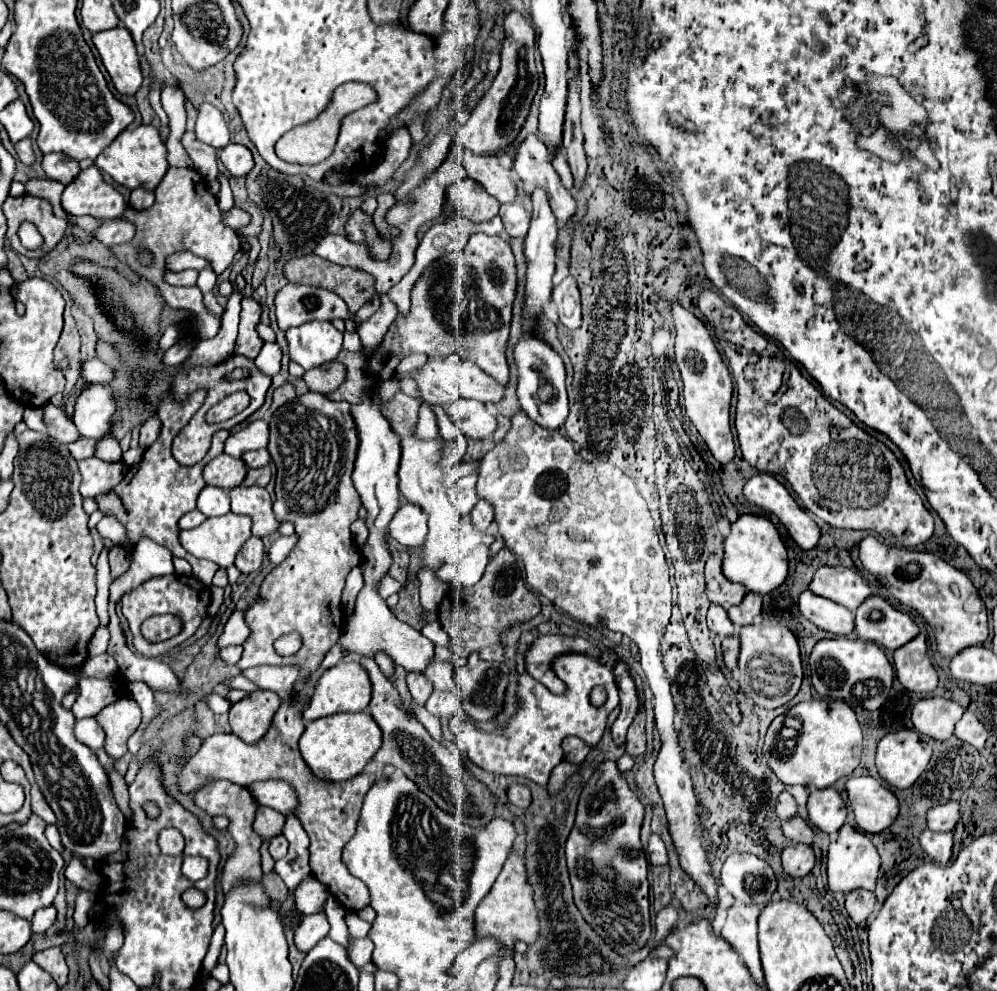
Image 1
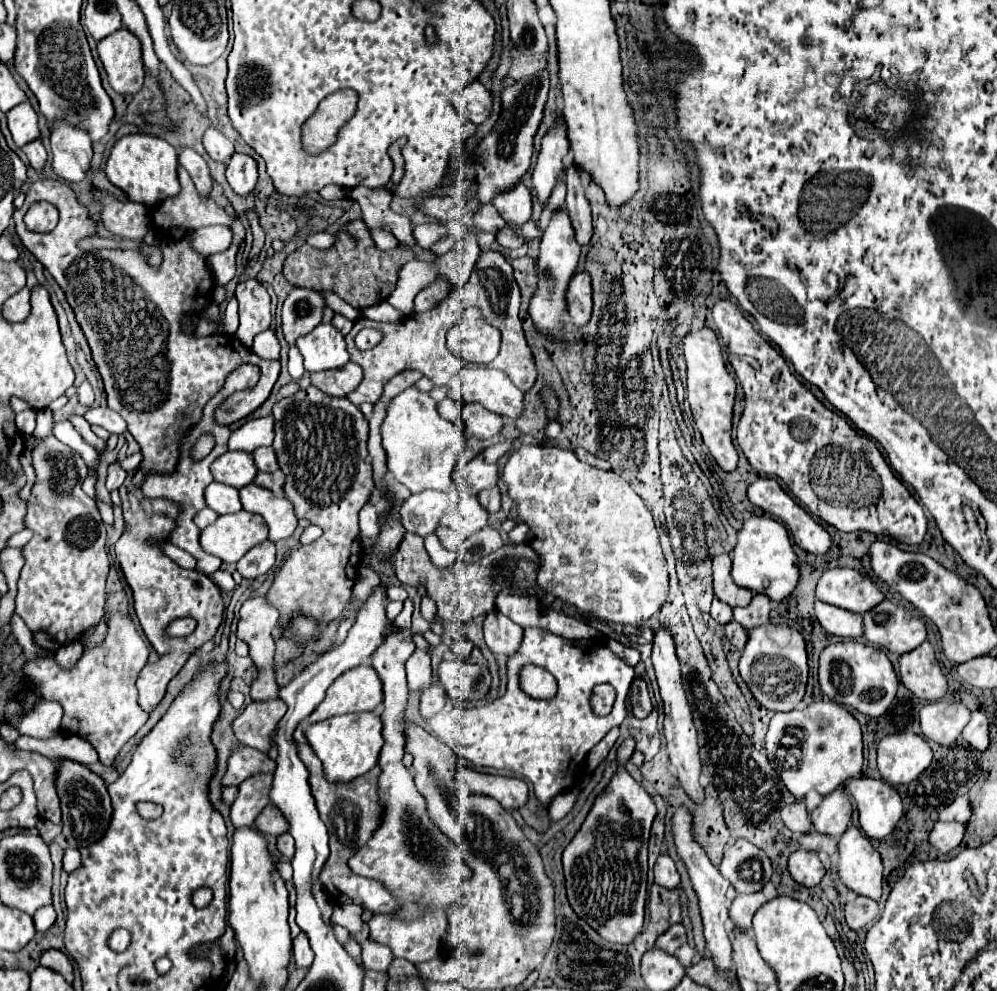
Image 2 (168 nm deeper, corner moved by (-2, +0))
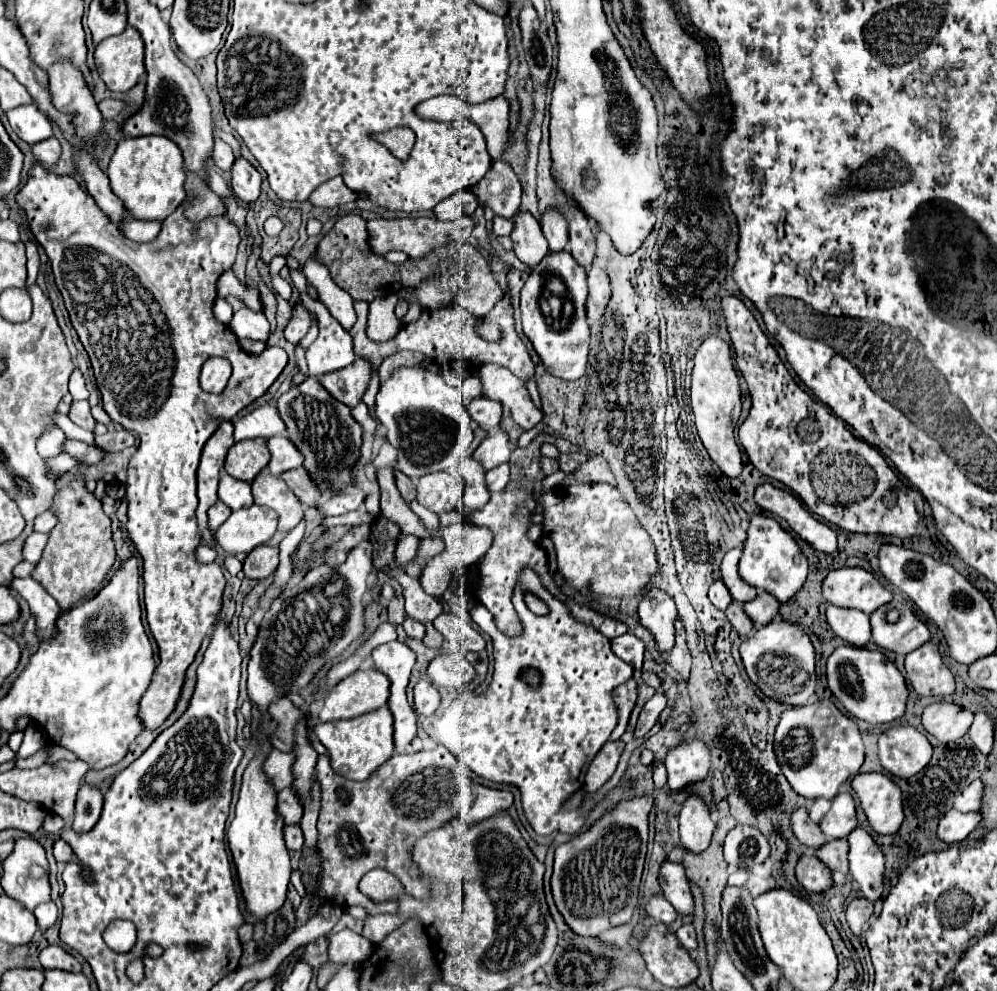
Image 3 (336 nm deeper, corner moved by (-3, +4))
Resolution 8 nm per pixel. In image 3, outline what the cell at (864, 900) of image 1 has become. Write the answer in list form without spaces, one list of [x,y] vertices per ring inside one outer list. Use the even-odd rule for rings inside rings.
[[[855,897],[847,907],[847,925],[855,935],[861,935],[863,925],[873,915],[873,903],[865,897]]]

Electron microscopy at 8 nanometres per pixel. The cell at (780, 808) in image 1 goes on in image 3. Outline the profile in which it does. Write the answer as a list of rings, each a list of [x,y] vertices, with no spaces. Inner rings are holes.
[[[799,807],[797,811],[791,813],[791,829],[793,829],[795,837],[803,845],[807,845],[811,849],[821,847],[827,841],[827,837],[823,835],[821,827],[815,821],[811,821],[811,817],[809,817],[809,813],[807,813],[805,807]]]

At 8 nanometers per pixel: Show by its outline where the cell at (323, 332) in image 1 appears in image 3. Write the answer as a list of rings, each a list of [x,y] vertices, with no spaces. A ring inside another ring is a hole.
[[[300,293],[299,298],[303,305],[317,313],[319,319],[319,335],[307,349],[307,363],[309,375],[323,375],[337,369],[343,369],[353,363],[353,339],[349,331],[345,331],[325,309],[320,301],[314,301],[305,293]]]

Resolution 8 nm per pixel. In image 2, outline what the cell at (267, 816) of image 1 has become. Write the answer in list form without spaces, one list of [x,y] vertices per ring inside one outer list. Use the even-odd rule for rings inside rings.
[[[268,803],[268,805],[260,811],[260,815],[256,817],[254,825],[256,825],[262,833],[272,835],[272,837],[282,835],[282,833],[286,833],[286,831],[290,829],[290,823],[286,821],[286,817],[282,815],[282,811],[280,811],[274,803]]]

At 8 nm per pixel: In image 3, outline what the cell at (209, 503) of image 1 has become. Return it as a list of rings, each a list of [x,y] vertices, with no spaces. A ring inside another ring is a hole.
[[[221,471],[221,479],[219,479],[219,489],[217,495],[223,503],[227,503],[227,507],[235,509],[243,509],[243,507],[251,507],[253,505],[253,495],[251,495],[251,485],[239,479],[233,479],[231,475],[227,475],[225,471]]]

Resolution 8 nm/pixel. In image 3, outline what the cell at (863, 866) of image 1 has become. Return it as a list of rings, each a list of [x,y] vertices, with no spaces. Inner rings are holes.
[[[857,827],[849,833],[849,873],[869,901],[877,901],[883,893],[883,853],[873,837]]]

